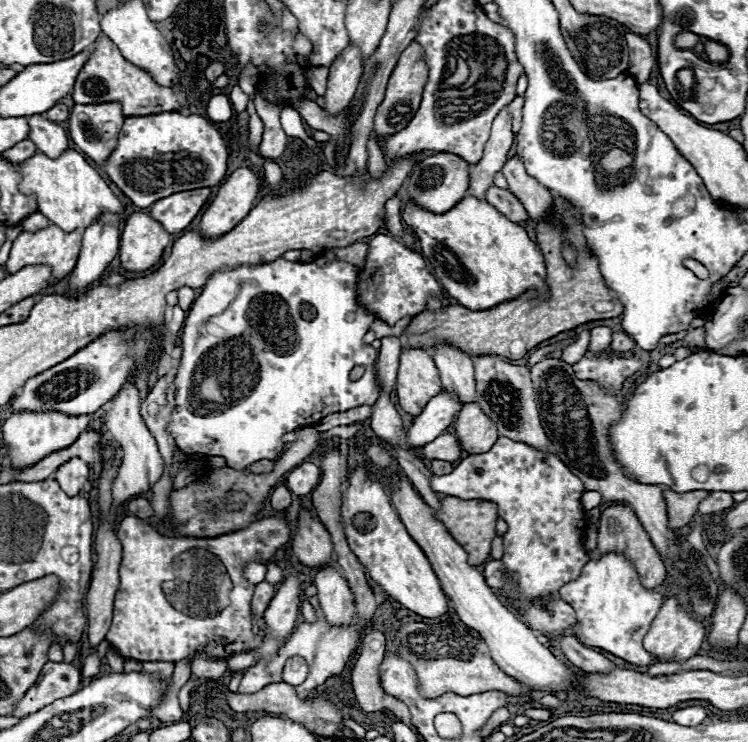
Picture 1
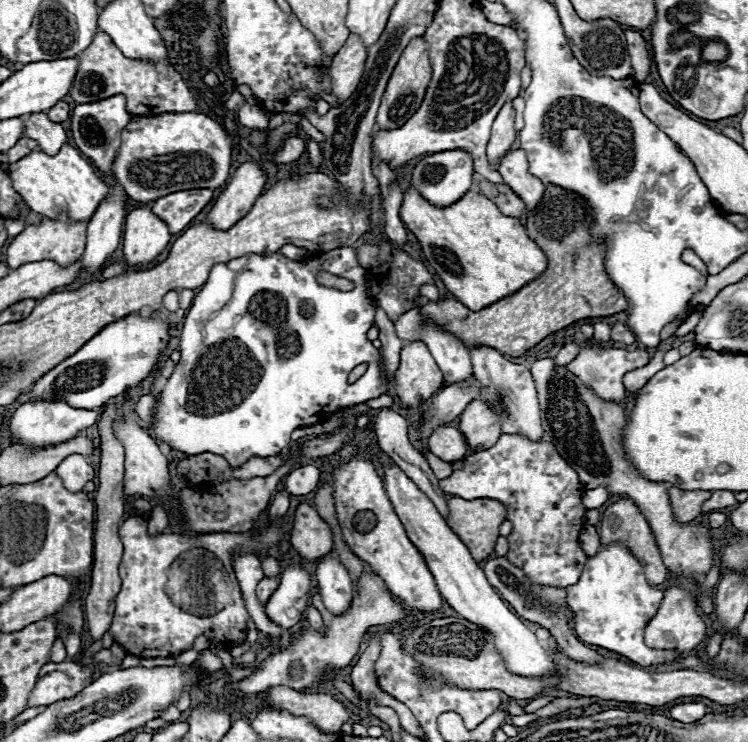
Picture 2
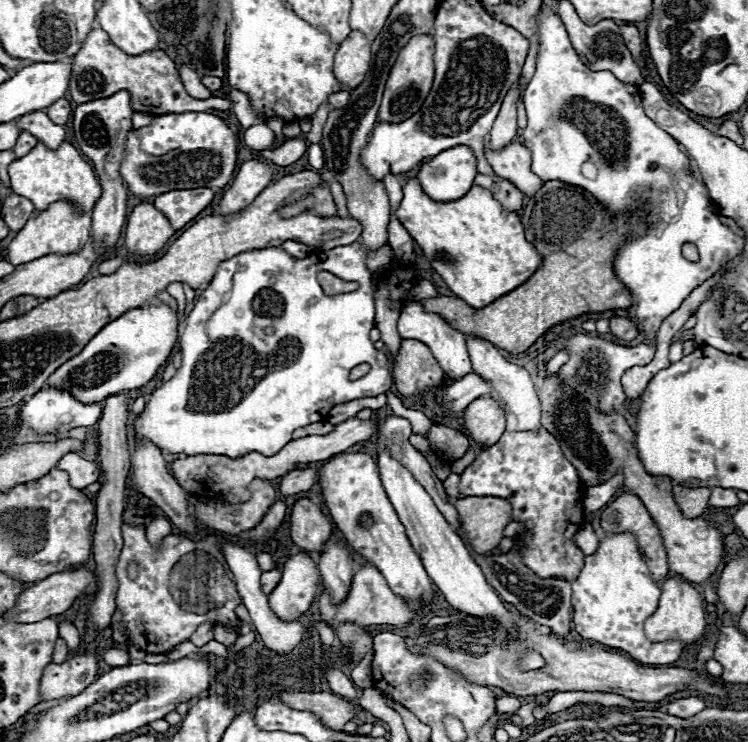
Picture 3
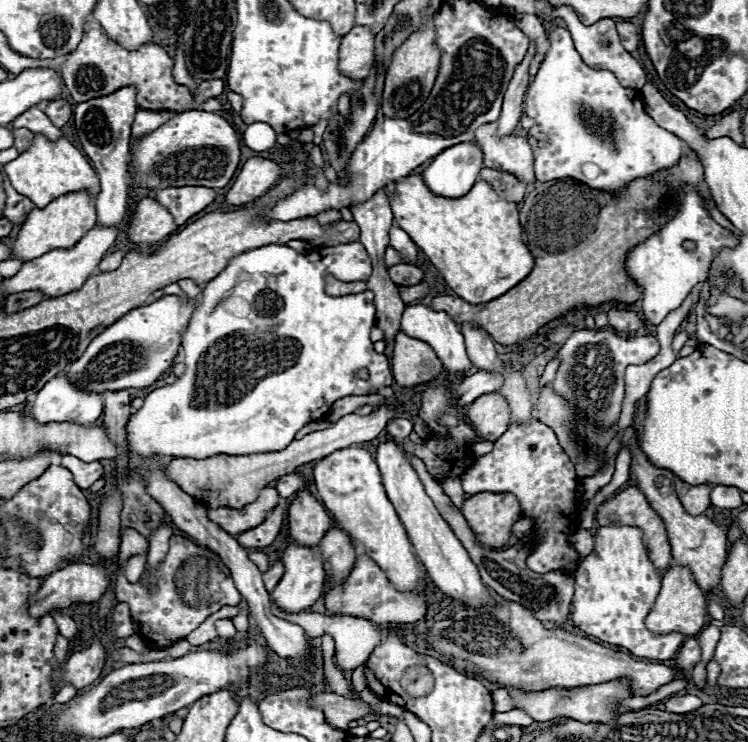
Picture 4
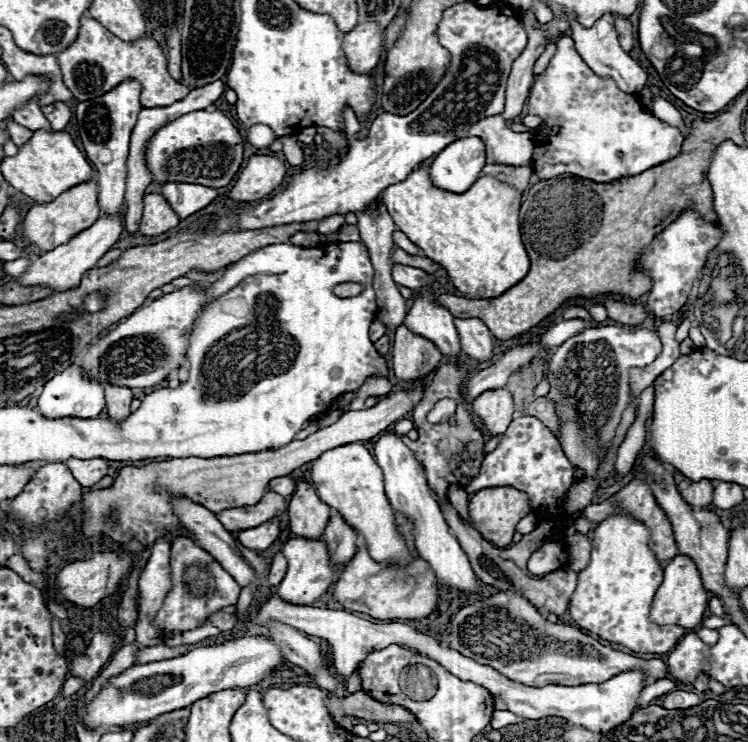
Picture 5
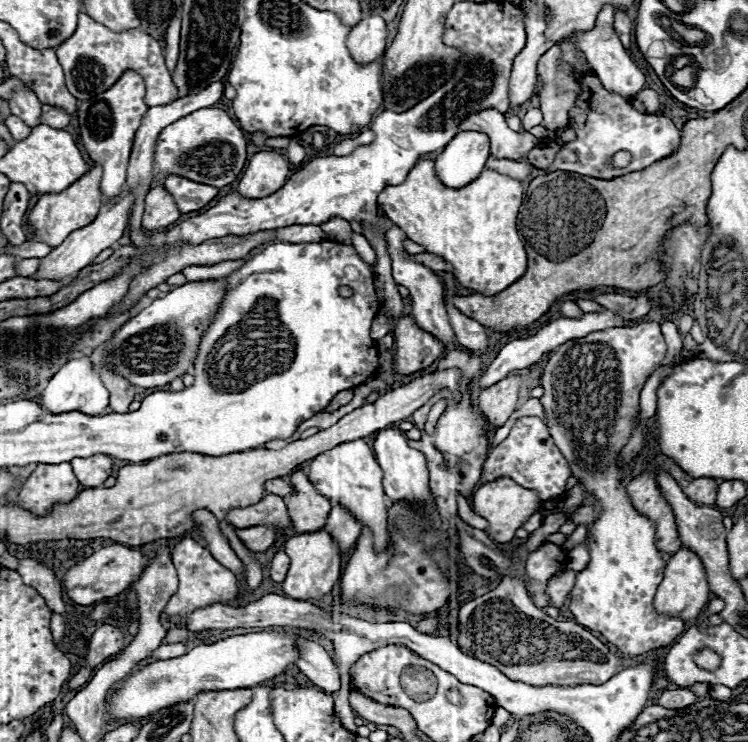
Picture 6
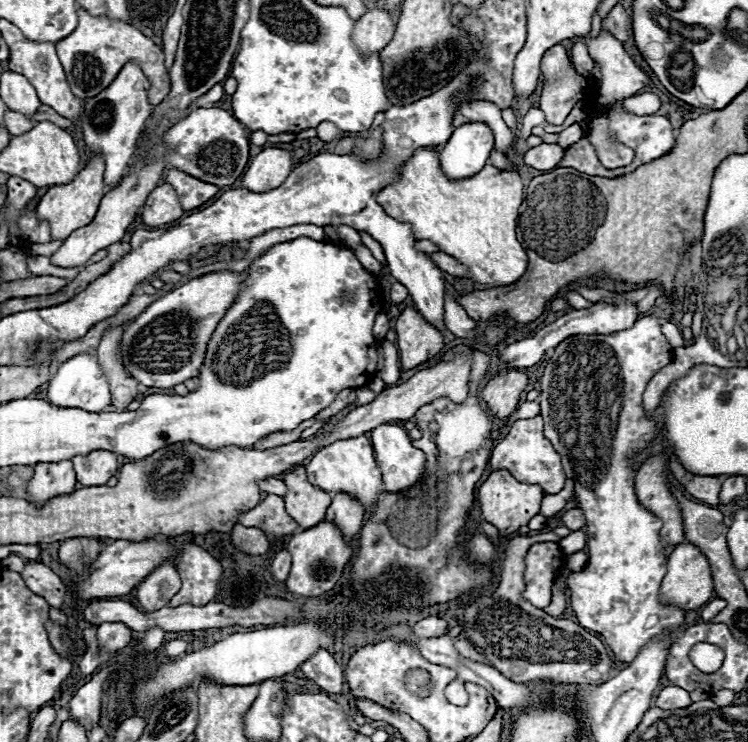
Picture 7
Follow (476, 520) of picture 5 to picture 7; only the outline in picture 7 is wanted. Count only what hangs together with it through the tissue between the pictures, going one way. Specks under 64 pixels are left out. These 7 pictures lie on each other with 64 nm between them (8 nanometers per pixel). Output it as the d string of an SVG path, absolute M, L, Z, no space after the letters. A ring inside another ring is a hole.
M496 470L478 488L476 504L480 506L480 512L482 512L484 520L494 524L502 532L500 536L506 538L506 536L512 536L520 526L526 526L530 522L530 518L540 512L542 498L544 498L544 494L542 494L540 486L528 486L528 484L516 482L512 478L512 474L508 474L506 470Z

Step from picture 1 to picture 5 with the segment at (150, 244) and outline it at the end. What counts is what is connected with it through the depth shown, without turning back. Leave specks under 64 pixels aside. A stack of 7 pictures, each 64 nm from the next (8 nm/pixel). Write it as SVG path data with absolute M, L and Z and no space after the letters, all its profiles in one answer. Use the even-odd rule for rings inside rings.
M146 194L144 196L144 214L138 226L140 236L160 236L172 228L176 228L180 220L176 218L174 210L164 202L160 194Z

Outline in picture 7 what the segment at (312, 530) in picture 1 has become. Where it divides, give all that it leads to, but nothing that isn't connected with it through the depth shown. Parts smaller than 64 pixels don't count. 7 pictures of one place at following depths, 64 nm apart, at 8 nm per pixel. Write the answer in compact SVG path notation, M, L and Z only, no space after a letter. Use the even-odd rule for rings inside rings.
M296 466L294 470L282 474L282 480L288 486L288 494L284 494L286 510L296 520L302 530L308 530L324 520L324 514L332 502L332 494L312 486L306 480L306 468Z

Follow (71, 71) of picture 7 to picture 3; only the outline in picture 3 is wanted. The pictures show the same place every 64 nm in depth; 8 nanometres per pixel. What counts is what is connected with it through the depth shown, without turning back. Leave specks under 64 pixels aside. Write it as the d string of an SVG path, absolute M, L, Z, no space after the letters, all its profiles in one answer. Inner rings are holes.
M96 26L80 52L72 58L72 76L70 76L70 96L76 104L108 98L120 90L130 92L130 106L134 112L144 114L168 114L168 112L204 112L204 110L230 110L232 100L226 98L206 98L196 100L192 98L180 80L180 74L174 66L174 62L160 50L140 54L140 56L128 56L118 46L114 46L108 38L108 34Z

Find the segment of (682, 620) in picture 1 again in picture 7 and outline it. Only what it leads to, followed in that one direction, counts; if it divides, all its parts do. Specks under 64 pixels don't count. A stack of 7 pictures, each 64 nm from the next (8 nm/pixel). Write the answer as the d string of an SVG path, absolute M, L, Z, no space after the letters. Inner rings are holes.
M692 544L676 546L674 552L668 556L668 572L660 586L660 602L666 606L676 606L684 612L692 612L704 606L710 600L712 592L714 592L712 574L710 574L710 566L704 554Z

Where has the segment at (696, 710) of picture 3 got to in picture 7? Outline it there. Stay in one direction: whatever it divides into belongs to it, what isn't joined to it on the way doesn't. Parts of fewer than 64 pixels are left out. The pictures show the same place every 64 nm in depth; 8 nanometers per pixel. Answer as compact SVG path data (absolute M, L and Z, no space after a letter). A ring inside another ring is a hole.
M668 686L660 692L658 700L656 700L656 706L660 706L662 710L678 710L678 708L684 708L684 706L690 706L692 700L690 700L690 694L684 690L684 688L678 688L678 686Z

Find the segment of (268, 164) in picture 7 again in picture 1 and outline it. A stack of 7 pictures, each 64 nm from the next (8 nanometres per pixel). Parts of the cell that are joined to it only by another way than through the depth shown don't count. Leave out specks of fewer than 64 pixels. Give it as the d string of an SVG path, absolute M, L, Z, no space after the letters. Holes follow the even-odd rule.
M238 168L232 172L202 214L198 234L202 238L214 240L238 226L252 210L258 190L260 178L250 168Z

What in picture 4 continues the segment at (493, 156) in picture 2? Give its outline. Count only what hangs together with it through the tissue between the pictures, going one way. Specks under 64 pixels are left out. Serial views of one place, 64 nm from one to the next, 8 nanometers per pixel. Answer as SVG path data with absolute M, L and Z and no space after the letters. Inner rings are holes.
M530 46L526 58L522 60L522 64L516 68L514 72L514 78L510 80L510 86L504 94L504 104L502 104L502 112L500 112L500 118L498 118L498 130L496 134L498 136L508 136L514 132L516 124L518 124L518 118L520 118L520 112L522 112L522 102L524 102L524 94L526 94L526 88L528 88L528 62L534 54L534 46Z

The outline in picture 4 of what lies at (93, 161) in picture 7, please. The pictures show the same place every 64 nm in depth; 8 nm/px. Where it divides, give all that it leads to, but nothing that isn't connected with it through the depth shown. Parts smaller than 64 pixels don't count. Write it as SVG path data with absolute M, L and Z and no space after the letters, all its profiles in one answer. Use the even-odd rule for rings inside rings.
M86 192L60 196L46 208L34 208L28 214L26 222L18 232L18 238L12 244L12 258L28 262L56 248L72 248L86 236L88 230L94 228L94 224L96 224L96 210L92 198Z

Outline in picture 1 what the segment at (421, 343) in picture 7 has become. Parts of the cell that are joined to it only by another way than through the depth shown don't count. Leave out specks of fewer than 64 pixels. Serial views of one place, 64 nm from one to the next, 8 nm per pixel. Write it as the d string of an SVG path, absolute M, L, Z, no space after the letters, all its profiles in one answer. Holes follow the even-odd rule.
M402 350L396 396L400 408L416 416L428 404L430 398L442 392L440 376L434 366L434 360L426 350Z

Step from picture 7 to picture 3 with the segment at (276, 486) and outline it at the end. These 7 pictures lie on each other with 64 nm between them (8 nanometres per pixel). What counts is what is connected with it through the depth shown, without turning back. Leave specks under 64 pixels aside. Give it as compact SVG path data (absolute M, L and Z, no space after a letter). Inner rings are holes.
M304 468L304 470L292 470L286 476L280 478L280 494L282 496L292 496L300 492L308 492L316 484L316 470L314 468Z

